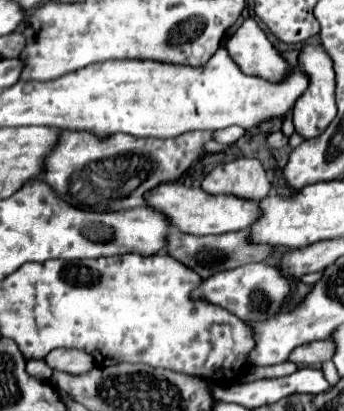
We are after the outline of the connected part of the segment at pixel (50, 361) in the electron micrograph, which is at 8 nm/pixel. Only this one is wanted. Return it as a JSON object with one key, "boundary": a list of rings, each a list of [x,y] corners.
{"boundary":[[[53,349],[47,357],[45,357],[45,363],[51,367],[51,369],[57,369],[57,371],[65,371],[65,373],[87,373],[91,371],[95,365],[93,365],[93,357],[85,351],[79,351],[79,349]]]}

